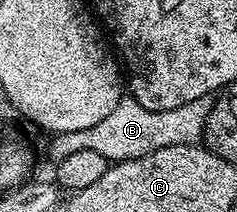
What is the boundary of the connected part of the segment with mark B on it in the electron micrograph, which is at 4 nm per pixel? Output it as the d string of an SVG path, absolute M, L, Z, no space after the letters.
M130 94L121 95L118 106L87 130L73 132L57 132L51 137L52 145L48 152L53 161L75 154L77 150L94 150L102 154L109 162L142 158L142 154L150 154L154 150L162 150L166 146L190 146L200 144L204 138L206 122L210 118L214 100L212 96L194 98L194 102L186 102L186 106L178 106L174 110L146 110Z

